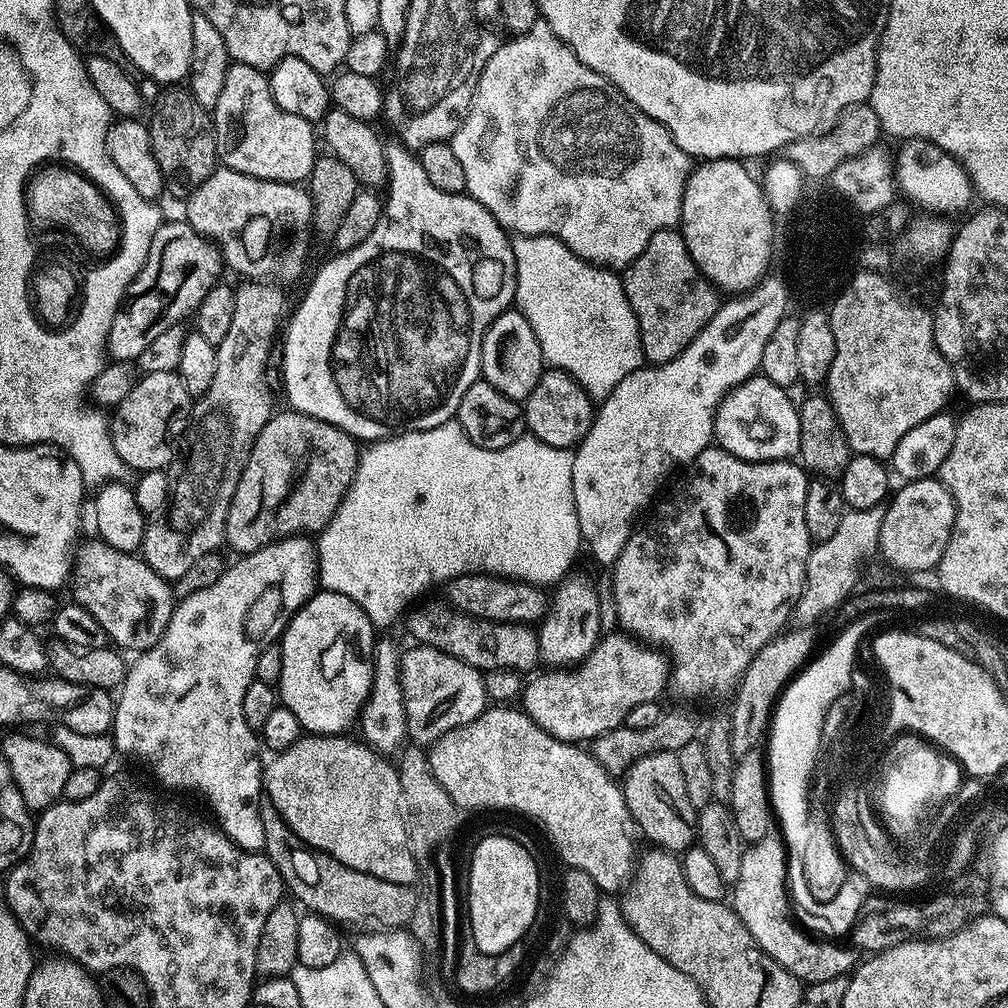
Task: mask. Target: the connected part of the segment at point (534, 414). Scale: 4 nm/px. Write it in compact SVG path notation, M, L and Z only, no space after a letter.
M553 368L545 369L522 407L527 431L547 445L559 448L578 445L588 433L595 416L594 402L588 392L568 372Z

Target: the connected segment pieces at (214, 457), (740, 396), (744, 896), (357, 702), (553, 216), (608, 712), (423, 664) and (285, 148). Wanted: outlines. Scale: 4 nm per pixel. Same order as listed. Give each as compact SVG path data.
M244 282L241 285L236 288L234 319L230 321L230 330L226 338L216 345L214 382L210 382L208 389L195 397L192 413L188 416L188 426L178 441L178 451L170 465L166 505L168 524L149 523L139 546L142 559L163 580L169 582L182 578L182 574L186 574L186 570L190 570L190 566L202 558L202 554L220 552L225 547L226 514L230 510L234 490L238 490L238 478L242 478L242 470L246 470L254 442L258 434L262 434L262 426L266 426L268 419L274 415L272 388L268 385L268 359L272 356L272 339L275 336L277 339L286 316L284 296L280 293L283 291L275 284Z
M763 374L751 376L722 398L714 422L715 443L743 460L787 460L795 457L800 451L800 414L788 395L785 389L774 386L774 382Z
M770 834L745 849L740 873L730 888L730 906L760 949L805 985L848 976L857 967L857 953L851 947L839 948L836 945L839 943L813 938L794 919L789 895L788 849L779 835Z
M317 590L292 616L279 641L282 674L278 700L298 718L305 733L334 736L353 727L372 688L374 629L370 618L346 594Z
M538 22L530 31L521 32L508 39L501 43L494 58L486 62L470 110L450 141L458 162L462 162L462 171L466 173L467 195L475 198L482 206L486 206L486 210L494 214L496 221L517 237L554 236L592 264L607 266L613 270L627 268L630 262L634 262L634 258L638 258L638 254L642 254L642 250L646 250L646 242L650 242L650 238L654 238L658 230L676 228L679 225L684 187L694 167L693 157L686 155L678 146L678 142L674 142L666 126L650 119L646 113L638 110L638 106L634 106L634 102L630 102L630 98L623 96L605 76L583 64L578 54L574 54L574 50L570 50L570 46L566 46L566 42L562 42L562 38L558 38L546 22Z
M616 630L613 636L601 635L594 650L578 667L573 670L544 670L541 676L527 681L522 693L523 707L528 717L542 730L546 730L554 738L569 742L595 741L597 736L623 725L626 714L634 710L634 706L642 706L642 702L659 701L664 687L670 684L670 660L663 651L641 642L632 634Z
M416 644L409 652L405 651L400 658L400 685L406 706L407 739L416 746L431 746L435 740L442 738L450 730L466 722L474 722L489 707L490 701L484 689L484 678L481 669L470 666L434 646Z
M229 63L226 83L215 108L211 109L216 128L216 155L230 170L250 174L259 180L277 180L283 184L307 181L318 155L318 132L313 121L286 114L270 90L267 75L261 69Z

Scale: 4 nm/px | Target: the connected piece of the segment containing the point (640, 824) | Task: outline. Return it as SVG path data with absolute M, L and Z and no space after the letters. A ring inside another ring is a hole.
M650 752L638 758L623 773L622 787L626 806L634 818L637 829L657 849L673 854L693 847L697 809L690 806L686 782L678 766L675 752Z

